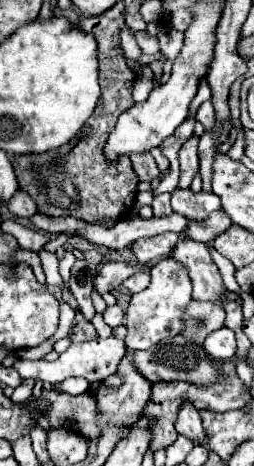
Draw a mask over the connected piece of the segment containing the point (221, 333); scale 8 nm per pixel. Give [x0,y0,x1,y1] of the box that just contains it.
[205,328,237,358]

